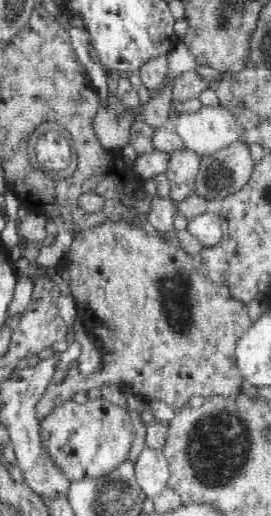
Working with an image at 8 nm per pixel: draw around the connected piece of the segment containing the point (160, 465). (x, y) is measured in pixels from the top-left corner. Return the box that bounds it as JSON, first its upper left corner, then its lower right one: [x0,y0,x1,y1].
[134,446,171,498]

